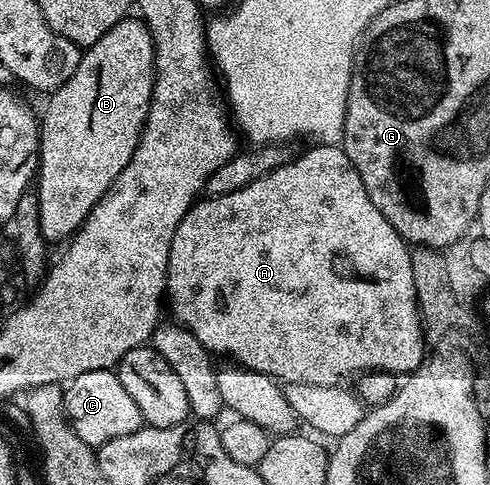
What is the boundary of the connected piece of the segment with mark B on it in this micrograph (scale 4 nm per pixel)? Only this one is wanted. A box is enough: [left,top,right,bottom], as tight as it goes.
[35,18,153,241]

